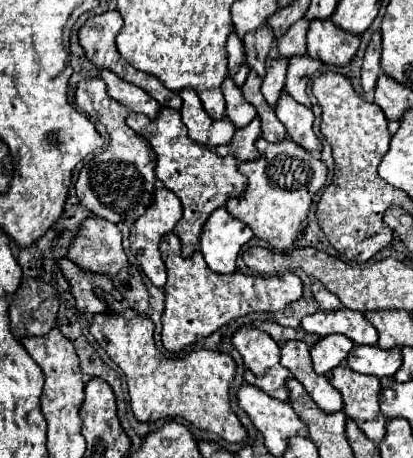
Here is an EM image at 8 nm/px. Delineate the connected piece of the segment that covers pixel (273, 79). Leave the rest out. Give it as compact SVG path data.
M269 59L267 61L267 75L263 79L263 97L265 101L275 109L279 95L283 93L285 87L285 71L287 71L287 61L285 59Z

